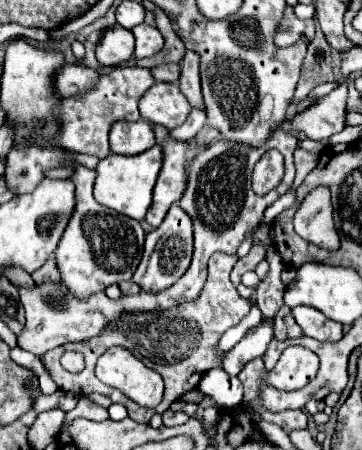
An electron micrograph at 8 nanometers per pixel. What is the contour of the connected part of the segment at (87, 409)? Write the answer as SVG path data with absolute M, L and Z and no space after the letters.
M80 397L78 399L78 405L66 413L66 419L64 421L74 421L78 417L86 417L86 419L92 419L92 421L106 421L108 419L108 409L96 405L94 401L90 401L88 397Z

